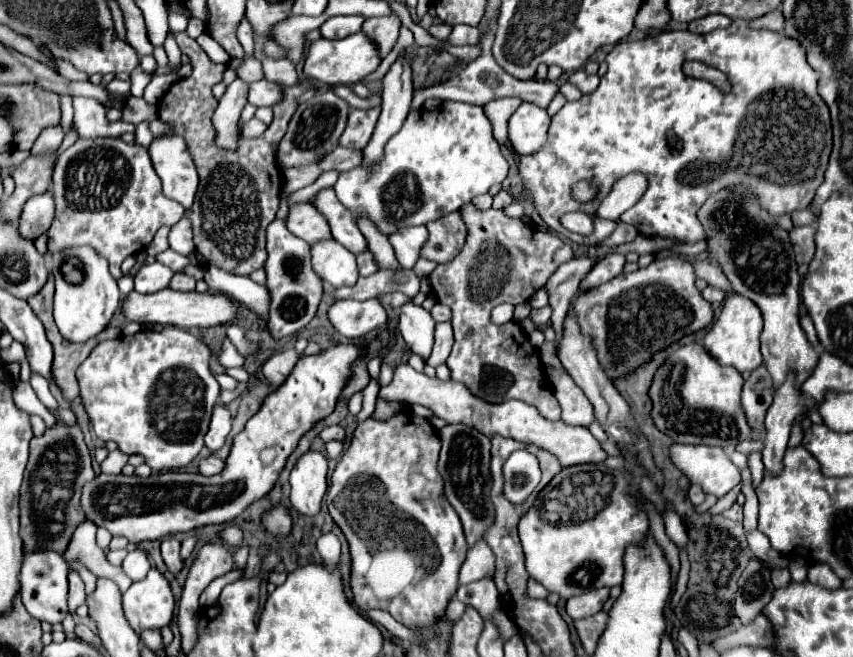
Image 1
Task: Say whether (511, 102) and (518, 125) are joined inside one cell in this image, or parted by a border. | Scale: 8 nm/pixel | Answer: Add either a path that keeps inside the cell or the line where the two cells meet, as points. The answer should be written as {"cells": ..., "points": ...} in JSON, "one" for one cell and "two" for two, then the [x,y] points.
{"cells":"two","points":[[519,156],[519,153],[509,142],[507,124],[514,111],[523,102]]}

